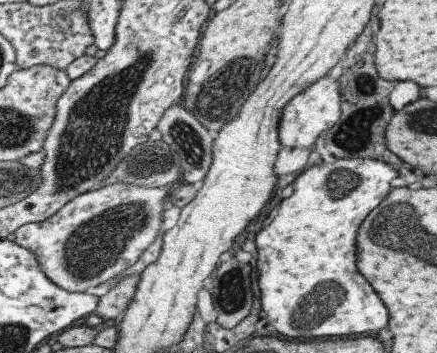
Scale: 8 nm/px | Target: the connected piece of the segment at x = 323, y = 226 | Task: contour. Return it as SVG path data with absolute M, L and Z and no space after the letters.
M362 157L336 159L329 163L322 161L296 176L294 193L280 203L274 221L254 237L258 247L261 310L266 313L267 325L288 337L376 333L388 325L388 309L356 269L356 229L393 191L390 181L398 176L388 162Z

